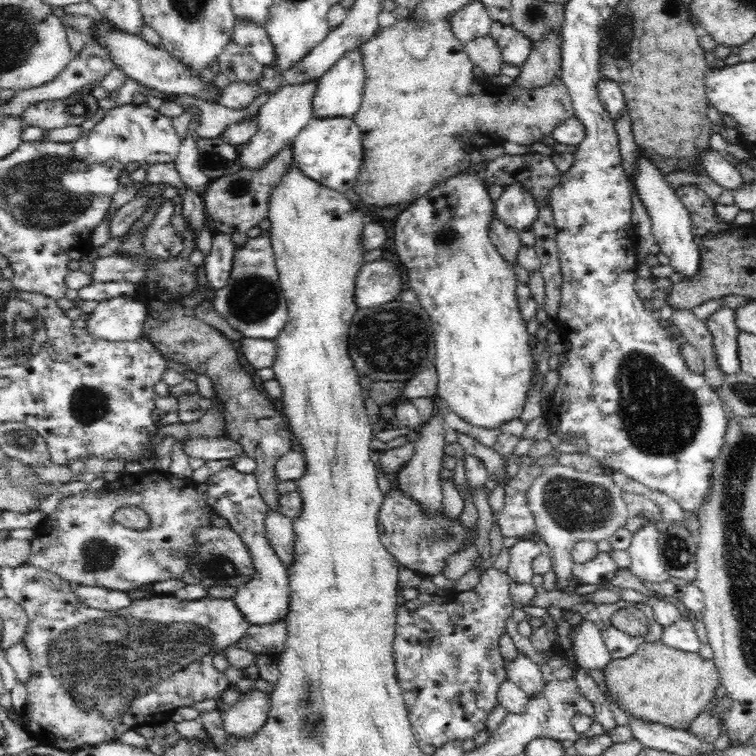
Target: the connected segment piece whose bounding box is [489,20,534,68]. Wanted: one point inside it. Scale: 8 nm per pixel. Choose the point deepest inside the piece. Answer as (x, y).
(515, 48)

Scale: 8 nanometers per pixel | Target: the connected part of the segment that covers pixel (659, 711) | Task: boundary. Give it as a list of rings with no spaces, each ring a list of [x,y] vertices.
[[[661,640],[642,643],[637,652],[630,657],[613,659],[603,669],[606,686],[611,692],[608,699],[618,704],[629,716],[642,722],[662,724],[670,728],[690,729],[691,722],[710,702],[716,694],[716,688],[721,684],[721,678],[713,661],[704,659],[698,653],[683,652],[666,646]]]

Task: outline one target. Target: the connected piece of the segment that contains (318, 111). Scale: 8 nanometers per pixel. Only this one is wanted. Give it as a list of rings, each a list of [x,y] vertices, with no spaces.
[[[360,48],[350,50],[320,78],[313,99],[313,118],[350,118],[360,109],[365,88],[365,69]]]

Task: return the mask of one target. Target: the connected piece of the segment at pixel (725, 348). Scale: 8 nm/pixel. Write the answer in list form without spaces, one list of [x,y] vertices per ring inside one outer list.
[[[728,307],[716,310],[705,322],[711,332],[717,367],[725,374],[736,374],[741,371],[738,358],[738,329],[733,320],[732,310]]]

